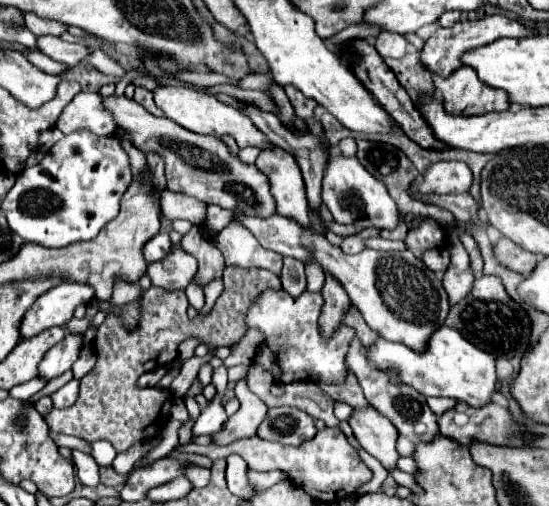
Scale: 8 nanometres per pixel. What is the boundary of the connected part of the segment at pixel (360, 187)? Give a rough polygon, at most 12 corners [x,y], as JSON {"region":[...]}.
{"region":[[331,154],[323,204],[335,222],[395,228],[385,184],[357,156]]}

